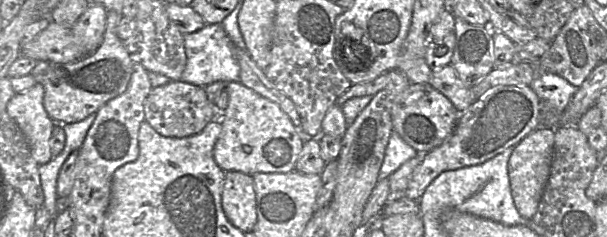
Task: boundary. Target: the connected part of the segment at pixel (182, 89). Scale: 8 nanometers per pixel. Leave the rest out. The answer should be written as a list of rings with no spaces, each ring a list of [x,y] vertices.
[[[170,80],[167,84],[151,89],[144,101],[145,120],[160,135],[183,138],[198,134],[218,115],[216,105],[212,104],[204,87]]]

